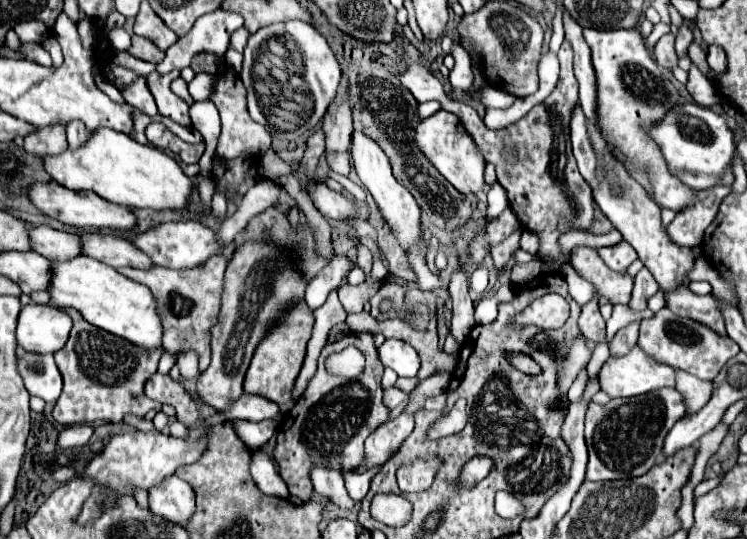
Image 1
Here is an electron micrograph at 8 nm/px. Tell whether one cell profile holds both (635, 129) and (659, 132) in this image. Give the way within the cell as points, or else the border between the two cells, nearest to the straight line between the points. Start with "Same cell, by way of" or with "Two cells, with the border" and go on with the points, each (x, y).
Two cells, with the border (681, 100), (665, 113), (664, 119), (653, 123), (646, 130), (646, 134), (661, 150), (669, 171)

